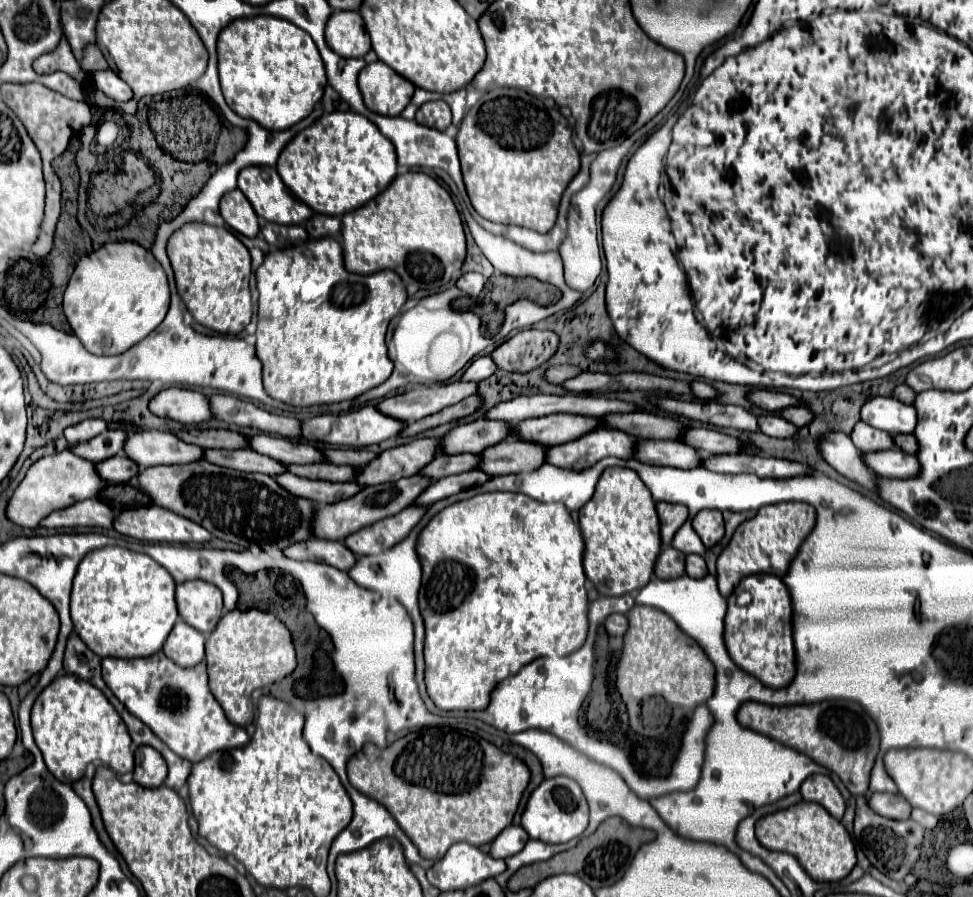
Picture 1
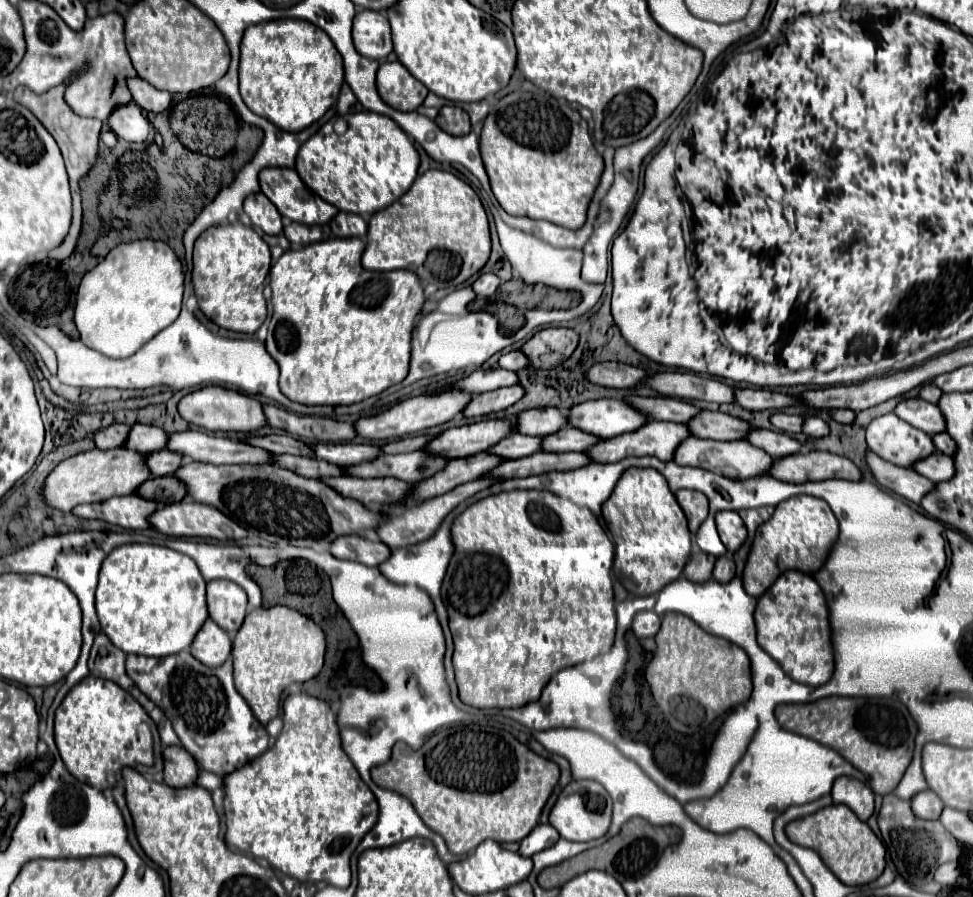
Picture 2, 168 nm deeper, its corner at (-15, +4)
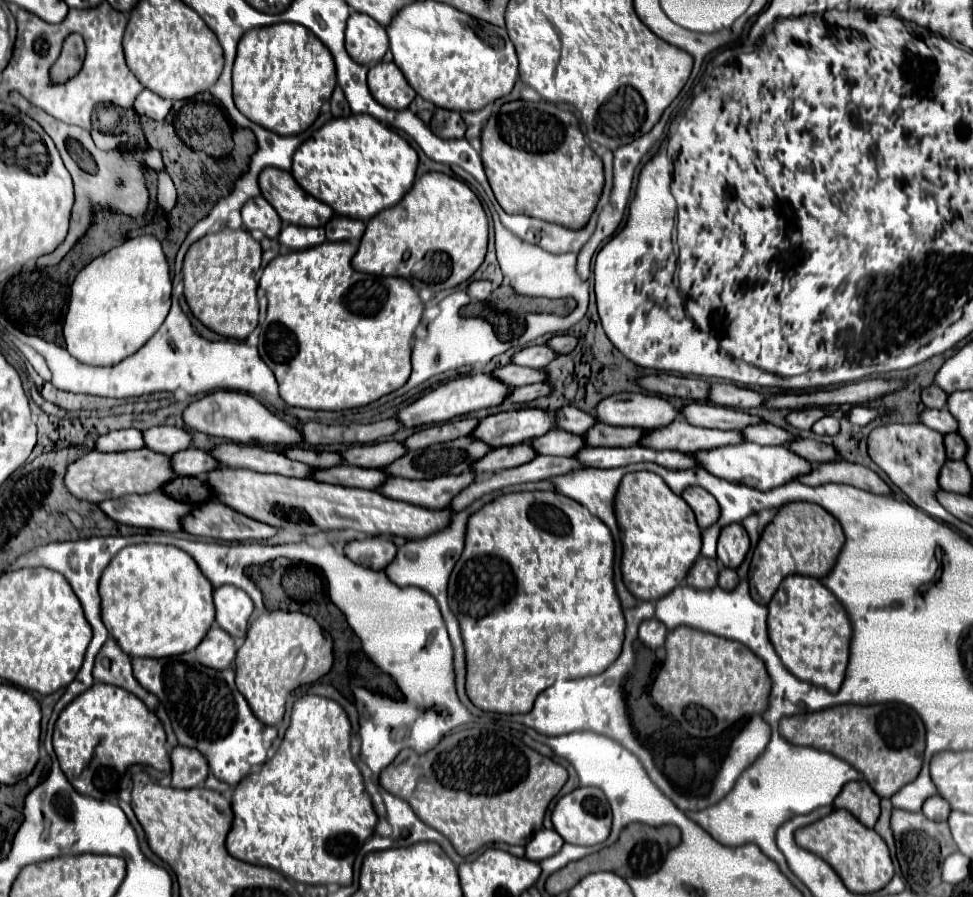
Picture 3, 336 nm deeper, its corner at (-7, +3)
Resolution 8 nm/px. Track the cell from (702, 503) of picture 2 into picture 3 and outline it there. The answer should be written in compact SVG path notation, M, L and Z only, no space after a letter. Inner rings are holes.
M689 487L681 493L681 497L685 499L685 503L691 505L695 517L697 517L697 525L701 529L707 529L709 525L713 525L719 517L719 505L715 503L715 499L701 487Z

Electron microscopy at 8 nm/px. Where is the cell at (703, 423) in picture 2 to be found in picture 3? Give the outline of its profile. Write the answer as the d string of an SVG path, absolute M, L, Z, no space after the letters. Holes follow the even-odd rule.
M757 423L755 427L745 427L741 431L743 431L743 439L757 445L783 445L785 441L793 439L785 429L769 423Z

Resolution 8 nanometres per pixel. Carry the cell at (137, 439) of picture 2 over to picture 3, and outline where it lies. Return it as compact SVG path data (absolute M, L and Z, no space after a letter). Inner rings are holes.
M151 427L143 431L145 447L151 451L159 451L163 455L173 455L177 451L183 451L189 447L191 437L187 431L177 427Z

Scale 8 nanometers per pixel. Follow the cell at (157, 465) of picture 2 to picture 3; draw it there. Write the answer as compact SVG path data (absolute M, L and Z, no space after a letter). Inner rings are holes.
M193 447L171 457L171 469L181 477L185 477L185 475L201 477L215 467L219 467L219 463L209 453L205 453L201 449L193 449Z

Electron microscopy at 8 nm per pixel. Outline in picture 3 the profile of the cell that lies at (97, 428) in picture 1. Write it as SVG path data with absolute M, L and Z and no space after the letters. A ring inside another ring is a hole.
M137 429L109 431L95 441L95 449L99 451L129 451L129 449L141 449L141 447L143 447L143 437L141 437L141 431Z

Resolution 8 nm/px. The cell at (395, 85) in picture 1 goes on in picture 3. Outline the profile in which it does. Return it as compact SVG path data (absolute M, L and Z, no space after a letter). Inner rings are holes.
M395 63L373 65L369 69L367 83L377 103L387 109L407 109L417 95Z

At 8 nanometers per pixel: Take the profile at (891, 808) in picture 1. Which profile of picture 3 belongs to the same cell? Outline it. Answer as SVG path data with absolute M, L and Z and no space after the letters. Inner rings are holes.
M933 795L933 797L925 799L925 803L921 807L921 813L927 815L927 819L931 819L931 821L945 821L949 811L951 809L949 809L947 801L943 797L939 797L939 795Z

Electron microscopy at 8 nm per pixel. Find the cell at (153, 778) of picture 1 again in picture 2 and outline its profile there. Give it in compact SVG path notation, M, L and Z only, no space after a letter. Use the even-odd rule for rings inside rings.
M167 746L165 758L165 784L171 788L185 788L195 784L199 776L199 766L191 754L181 746Z

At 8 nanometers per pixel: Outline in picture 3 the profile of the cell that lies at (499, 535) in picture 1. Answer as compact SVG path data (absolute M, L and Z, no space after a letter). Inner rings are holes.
M533 491L533 493L509 493L493 499L491 503L483 505L479 511L475 511L467 521L465 531L465 549L459 561L453 567L453 573L449 577L449 607L459 619L461 637L465 645L465 691L471 703L483 711L495 711L495 713L529 713L533 707L535 697L551 687L557 679L575 679L575 677L587 677L597 675L605 671L613 659L621 653L623 643L623 631L625 631L625 619L621 611L619 597L615 593L613 585L613 555L615 555L615 543L611 537L611 531L607 525L603 525L595 515L587 511L581 503L575 503L573 499L567 499L555 491Z

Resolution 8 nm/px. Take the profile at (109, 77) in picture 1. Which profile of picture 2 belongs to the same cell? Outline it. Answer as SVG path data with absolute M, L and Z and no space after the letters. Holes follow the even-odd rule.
M131 78L129 82L129 90L133 94L133 102L137 106L141 106L147 112L163 112L169 108L171 104L171 94L157 90L155 86L151 86L149 82L141 80L141 78Z

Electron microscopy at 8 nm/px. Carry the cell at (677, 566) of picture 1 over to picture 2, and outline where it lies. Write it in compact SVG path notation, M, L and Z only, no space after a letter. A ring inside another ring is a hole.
M695 550L683 570L683 576L689 578L691 582L707 582L713 576L713 566L715 566L715 556Z

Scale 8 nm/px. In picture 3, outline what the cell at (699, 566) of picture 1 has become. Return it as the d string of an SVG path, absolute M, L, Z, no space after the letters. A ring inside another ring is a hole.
M721 567L719 569L719 579L717 579L717 585L721 587L721 589L733 589L735 585L737 585L737 573L735 571L731 571L729 567Z

